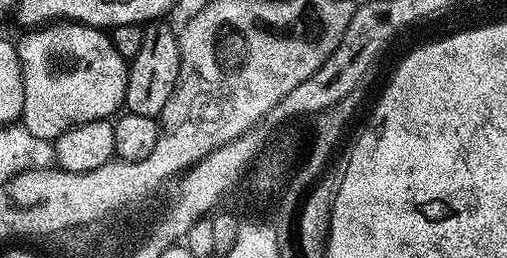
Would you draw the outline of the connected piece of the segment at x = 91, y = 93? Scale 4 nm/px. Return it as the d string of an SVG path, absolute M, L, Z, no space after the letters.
M51 21L23 34L27 35L17 39L19 73L23 76L21 126L33 137L54 141L71 127L111 119L124 106L129 63L113 49L106 30L84 23Z

